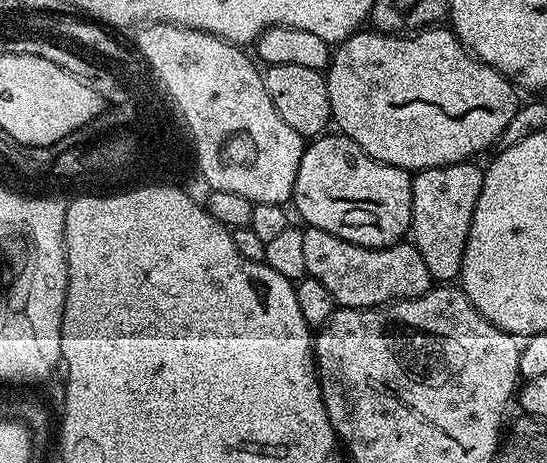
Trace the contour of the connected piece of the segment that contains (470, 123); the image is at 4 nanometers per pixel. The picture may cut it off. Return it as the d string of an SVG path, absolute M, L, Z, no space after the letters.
M427 27L411 32L409 35L399 35L396 33L379 33L369 31L351 32L333 50L330 64L325 70L324 76L328 87L328 103L330 104L330 115L333 124L338 124L337 132L343 137L351 137L353 141L362 148L370 157L375 157L378 161L383 161L385 165L395 165L407 171L417 171L420 169L431 169L441 165L455 165L461 161L474 159L477 153L485 151L489 145L493 146L504 127L508 127L508 122L512 120L512 115L516 115L520 104L519 90L510 78L504 76L500 71L496 71L491 65L485 65L479 57L474 56L462 40L454 33L450 27Z

